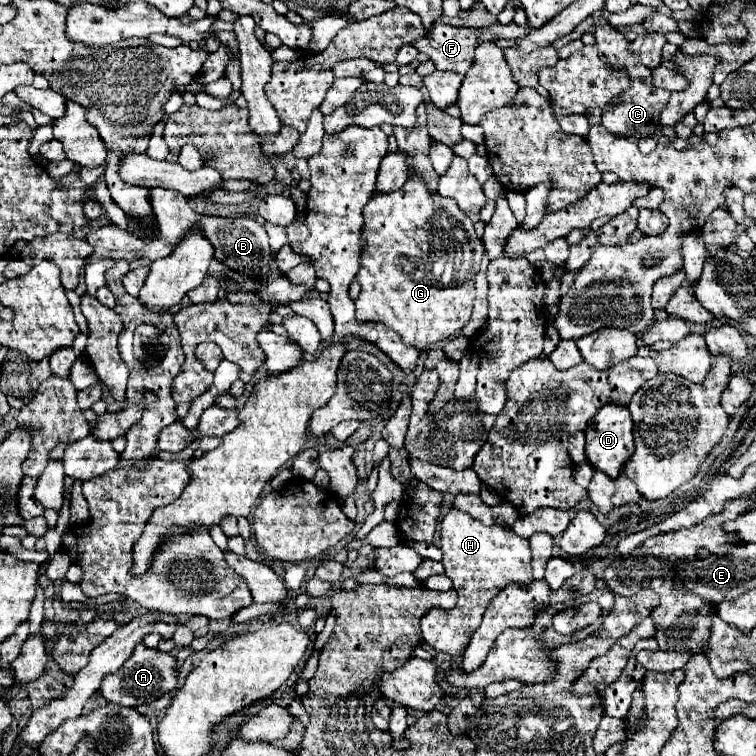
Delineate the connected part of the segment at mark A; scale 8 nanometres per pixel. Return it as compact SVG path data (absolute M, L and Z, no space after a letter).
M140 643L132 651L130 659L124 663L122 669L118 669L116 673L110 673L102 679L100 695L112 703L120 703L126 707L138 707L142 703L150 703L150 701L162 697L164 693L176 689L176 683L178 683L176 681L176 659L168 653L144 647Z

